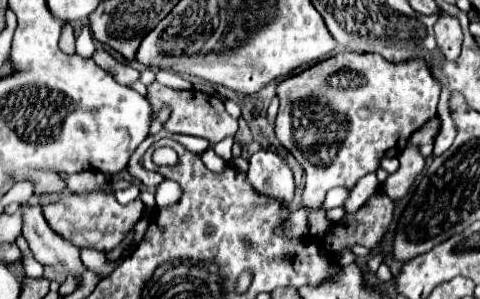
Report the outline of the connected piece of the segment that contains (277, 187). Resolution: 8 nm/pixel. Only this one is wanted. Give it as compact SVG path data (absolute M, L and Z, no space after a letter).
M260 151L250 157L248 179L258 195L270 195L286 205L294 199L294 177L290 167L272 151Z

